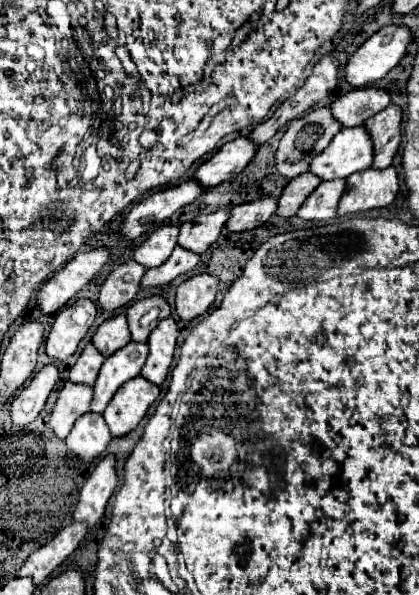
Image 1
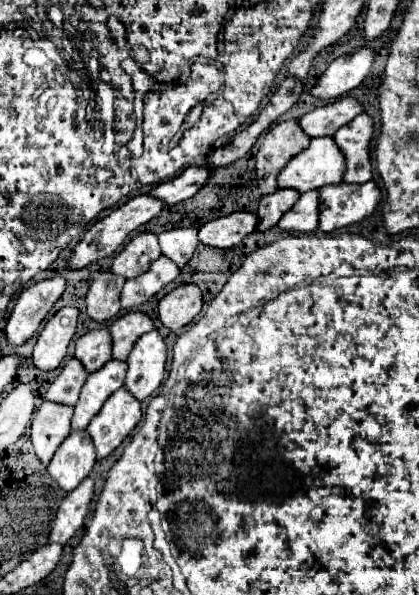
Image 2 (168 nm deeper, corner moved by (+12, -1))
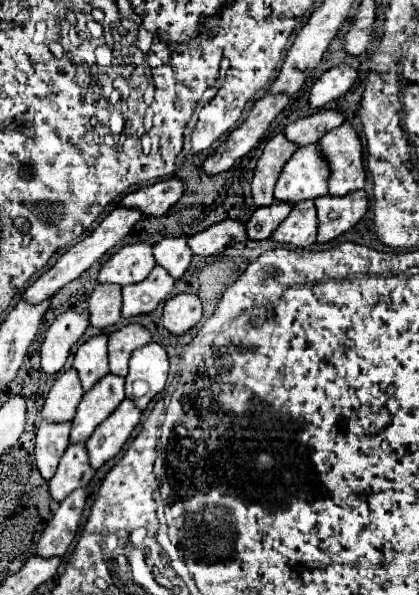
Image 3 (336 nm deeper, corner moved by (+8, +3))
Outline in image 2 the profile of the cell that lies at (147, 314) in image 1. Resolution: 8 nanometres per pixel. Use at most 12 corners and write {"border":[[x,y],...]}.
{"border":[[128,312],[110,326],[112,358],[126,360],[154,330],[150,316]]}

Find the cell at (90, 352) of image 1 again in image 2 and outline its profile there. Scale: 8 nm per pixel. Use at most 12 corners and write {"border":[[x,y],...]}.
{"border":[[68,360],[44,400],[74,406],[88,374]]}

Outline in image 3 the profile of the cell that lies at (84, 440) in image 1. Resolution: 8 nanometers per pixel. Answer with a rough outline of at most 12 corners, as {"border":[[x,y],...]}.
{"border":[[70,444],[52,476],[50,494],[62,502],[86,488],[96,470],[84,444]]}

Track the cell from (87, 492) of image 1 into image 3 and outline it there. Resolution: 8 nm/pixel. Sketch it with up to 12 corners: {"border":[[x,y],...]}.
{"border":[[74,490],[48,522],[36,552],[64,556],[78,532],[86,492]]}

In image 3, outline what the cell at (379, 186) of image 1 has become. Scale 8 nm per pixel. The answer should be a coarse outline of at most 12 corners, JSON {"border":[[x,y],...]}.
{"border":[[368,194],[320,196],[318,242],[350,230],[368,210]]}

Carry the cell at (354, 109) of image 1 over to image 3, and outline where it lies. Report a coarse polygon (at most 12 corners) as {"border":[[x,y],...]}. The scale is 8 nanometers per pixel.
{"border":[[322,108],[288,124],[284,134],[298,146],[318,142],[346,116]]}

